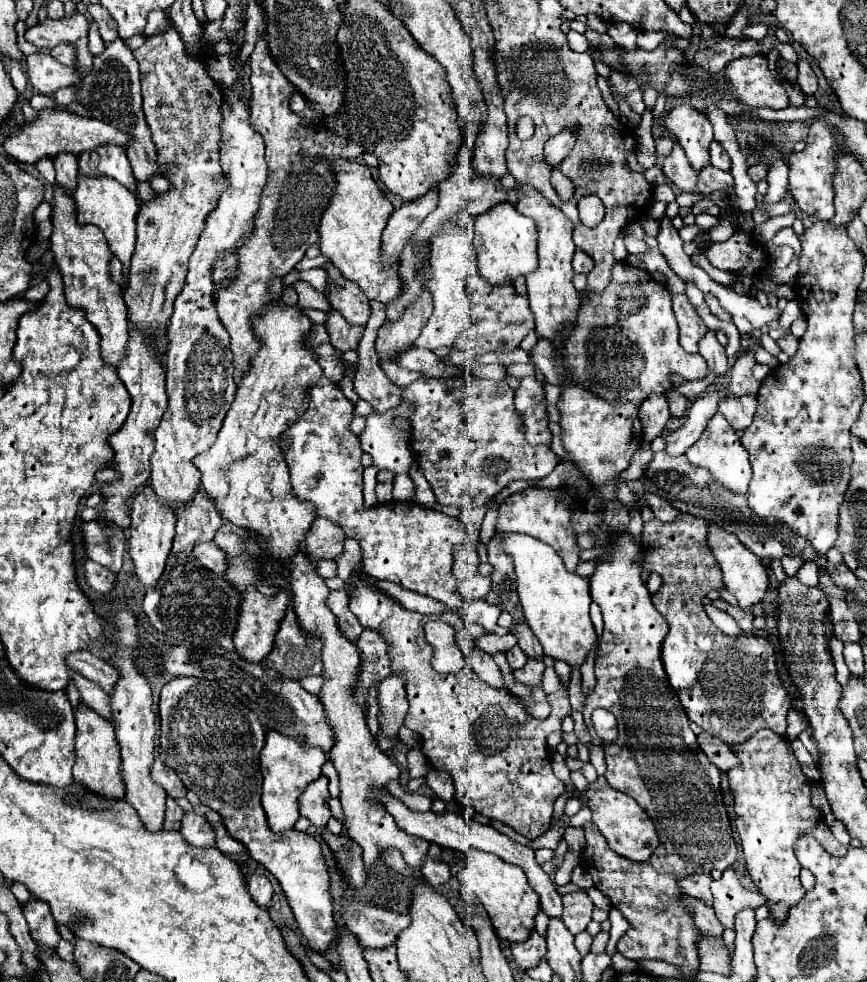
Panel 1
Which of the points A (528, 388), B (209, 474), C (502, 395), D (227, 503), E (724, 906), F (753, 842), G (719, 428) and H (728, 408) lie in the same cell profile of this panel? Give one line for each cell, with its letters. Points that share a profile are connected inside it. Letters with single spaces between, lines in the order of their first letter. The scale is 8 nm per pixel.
A
B D
C
E
F
G
H

